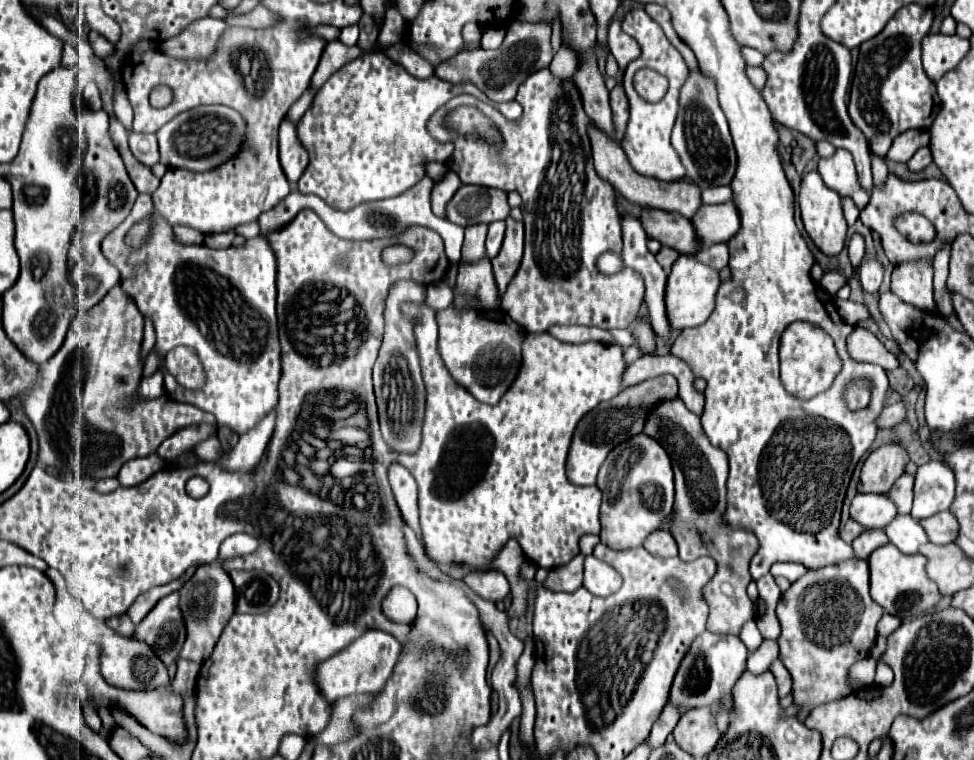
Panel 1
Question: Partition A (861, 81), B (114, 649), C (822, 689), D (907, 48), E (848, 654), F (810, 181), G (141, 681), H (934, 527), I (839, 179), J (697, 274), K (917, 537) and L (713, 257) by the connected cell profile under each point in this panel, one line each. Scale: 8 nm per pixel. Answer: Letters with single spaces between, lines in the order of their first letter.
A D
B G
C E
F
H
I
J
K
L

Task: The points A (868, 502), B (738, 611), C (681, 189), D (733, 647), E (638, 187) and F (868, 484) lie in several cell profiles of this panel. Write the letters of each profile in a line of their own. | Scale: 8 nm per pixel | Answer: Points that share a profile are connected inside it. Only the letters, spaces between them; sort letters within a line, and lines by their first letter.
A
B
C E
D
F

